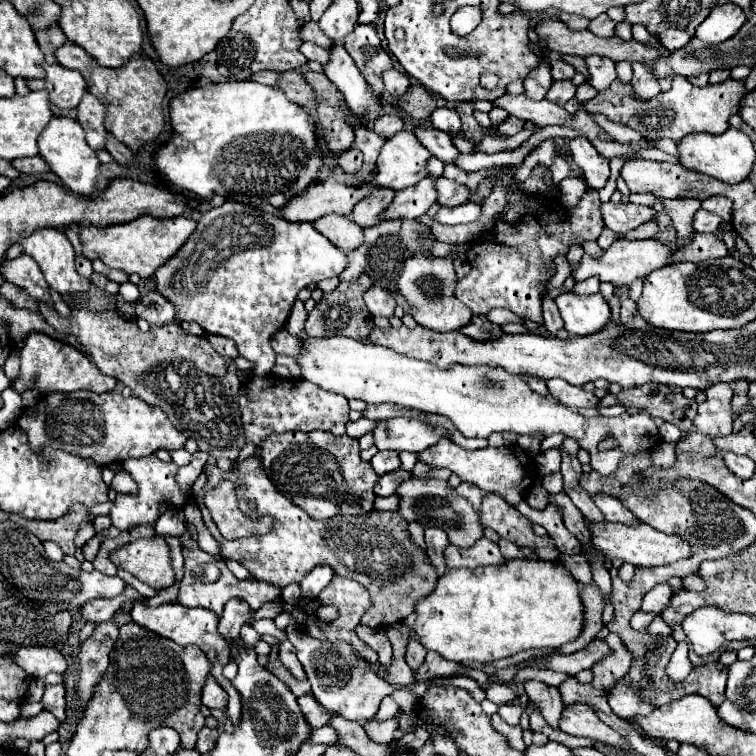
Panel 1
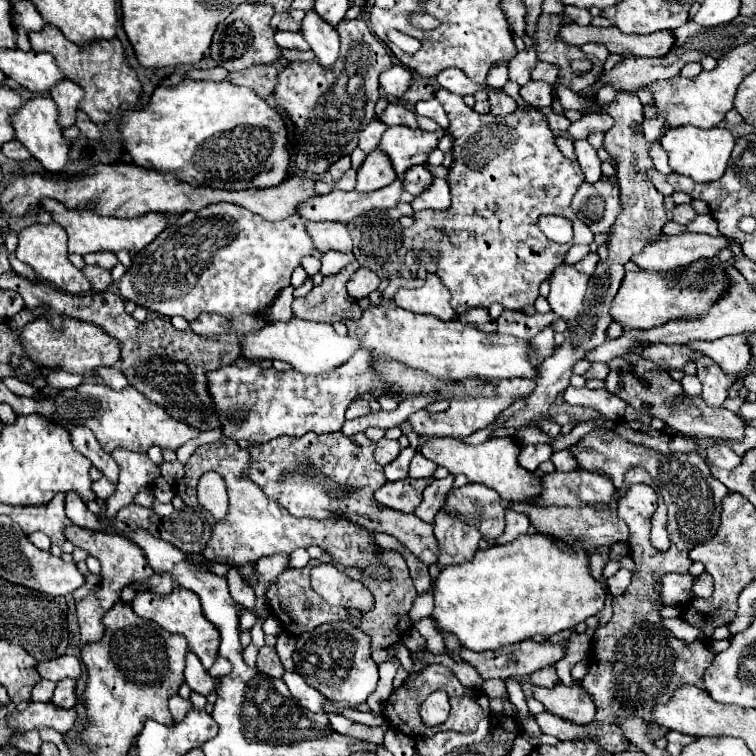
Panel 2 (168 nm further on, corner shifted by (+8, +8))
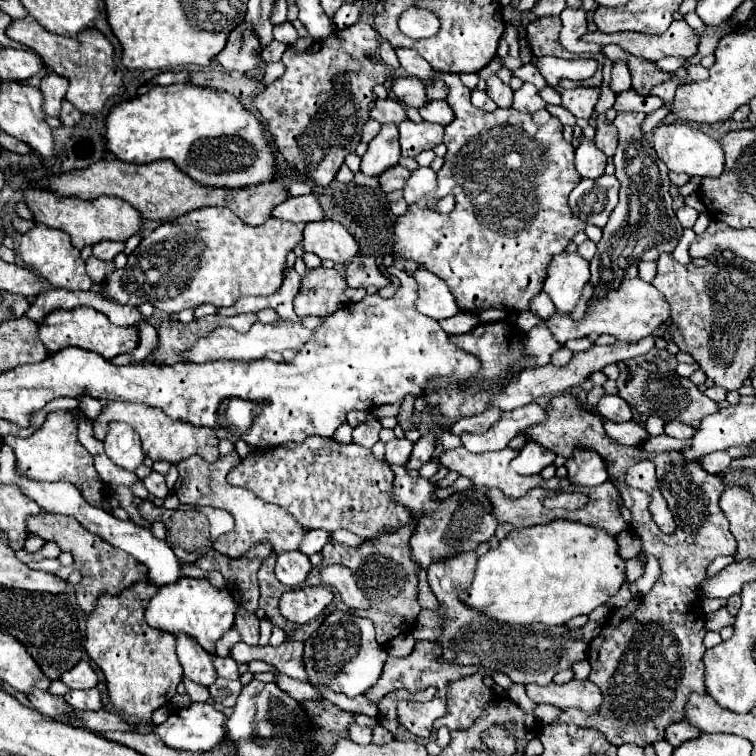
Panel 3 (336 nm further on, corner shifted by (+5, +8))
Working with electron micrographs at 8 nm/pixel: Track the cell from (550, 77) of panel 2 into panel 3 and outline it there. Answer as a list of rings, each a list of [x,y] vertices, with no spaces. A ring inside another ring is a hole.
[[[523,64],[521,68],[519,68],[519,72],[513,72],[517,78],[521,78],[523,82],[531,82],[531,84],[535,84],[535,88],[539,88],[539,90],[543,90],[545,86],[547,86],[547,82],[545,82],[545,78],[541,76],[541,72],[537,70],[537,66],[535,64]]]

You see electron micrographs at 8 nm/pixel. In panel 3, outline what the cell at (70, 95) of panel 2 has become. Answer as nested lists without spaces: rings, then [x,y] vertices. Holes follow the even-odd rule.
[[[47,72],[43,78],[41,78],[41,86],[39,90],[43,92],[43,112],[47,116],[59,116],[59,110],[61,110],[61,100],[65,98],[65,92],[67,92],[67,78],[55,74],[55,72]]]

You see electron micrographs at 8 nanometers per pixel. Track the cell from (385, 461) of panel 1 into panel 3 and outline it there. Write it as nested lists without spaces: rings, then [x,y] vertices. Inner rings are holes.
[[[395,438],[385,444],[385,458],[389,464],[401,464],[405,466],[413,450],[413,442],[407,438]]]

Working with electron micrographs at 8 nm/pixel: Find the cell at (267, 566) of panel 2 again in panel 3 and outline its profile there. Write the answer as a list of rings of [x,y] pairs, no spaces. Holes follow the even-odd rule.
[[[299,550],[295,552],[283,552],[277,556],[277,564],[275,564],[275,576],[281,584],[293,588],[293,586],[301,586],[311,570],[311,562],[305,554],[301,554]]]

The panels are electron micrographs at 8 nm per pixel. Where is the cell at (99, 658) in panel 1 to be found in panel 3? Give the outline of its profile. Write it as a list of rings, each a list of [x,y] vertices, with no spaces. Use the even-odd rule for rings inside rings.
[[[45,514],[45,516],[29,516],[27,518],[27,534],[37,534],[45,542],[55,542],[63,552],[69,552],[75,560],[75,566],[81,574],[81,582],[75,586],[79,606],[89,614],[95,608],[99,594],[121,594],[131,584],[147,578],[147,568],[131,554],[107,544],[99,536],[87,532],[73,516]]]

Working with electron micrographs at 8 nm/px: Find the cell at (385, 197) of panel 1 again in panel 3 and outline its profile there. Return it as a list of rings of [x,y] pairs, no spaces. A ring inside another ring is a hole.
[[[383,124],[381,132],[371,140],[369,150],[361,158],[361,172],[377,178],[383,170],[395,166],[399,156],[399,130],[395,124]]]

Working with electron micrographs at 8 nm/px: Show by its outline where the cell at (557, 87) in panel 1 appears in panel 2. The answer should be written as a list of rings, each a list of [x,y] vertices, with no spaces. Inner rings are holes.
[[[528,82],[520,88],[520,96],[530,106],[550,106],[552,104],[552,86],[544,82]]]

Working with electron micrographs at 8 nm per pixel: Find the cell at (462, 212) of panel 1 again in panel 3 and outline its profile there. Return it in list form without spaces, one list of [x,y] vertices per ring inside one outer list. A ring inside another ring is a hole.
[[[431,168],[413,170],[401,192],[403,192],[403,198],[407,200],[407,204],[423,200],[425,196],[435,192],[435,172]]]

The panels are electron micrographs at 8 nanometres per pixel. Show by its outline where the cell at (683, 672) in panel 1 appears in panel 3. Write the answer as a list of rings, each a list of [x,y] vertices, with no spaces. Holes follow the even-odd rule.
[[[719,608],[717,612],[707,616],[707,630],[721,630],[725,626],[733,624],[733,616],[727,612],[727,608]]]

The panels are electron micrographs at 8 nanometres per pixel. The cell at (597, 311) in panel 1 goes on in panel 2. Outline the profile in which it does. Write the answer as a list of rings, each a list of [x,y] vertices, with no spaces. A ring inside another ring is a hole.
[[[558,266],[550,276],[548,304],[552,312],[566,320],[580,316],[580,308],[584,308],[588,278],[590,276],[578,272],[572,266]]]

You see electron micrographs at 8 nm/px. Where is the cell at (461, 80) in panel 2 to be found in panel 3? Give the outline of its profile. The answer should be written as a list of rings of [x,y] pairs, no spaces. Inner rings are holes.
[[[395,48],[395,54],[397,54],[397,60],[401,64],[401,68],[409,74],[409,76],[415,76],[419,80],[429,80],[429,78],[439,78],[441,72],[433,70],[427,60],[423,60],[415,50],[409,50],[409,48]]]

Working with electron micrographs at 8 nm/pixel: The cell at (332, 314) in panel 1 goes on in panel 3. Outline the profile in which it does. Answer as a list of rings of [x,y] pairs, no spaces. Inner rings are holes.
[[[307,268],[307,274],[301,280],[301,288],[293,300],[295,314],[303,316],[329,316],[341,306],[347,304],[343,290],[347,282],[341,272],[335,268]]]

